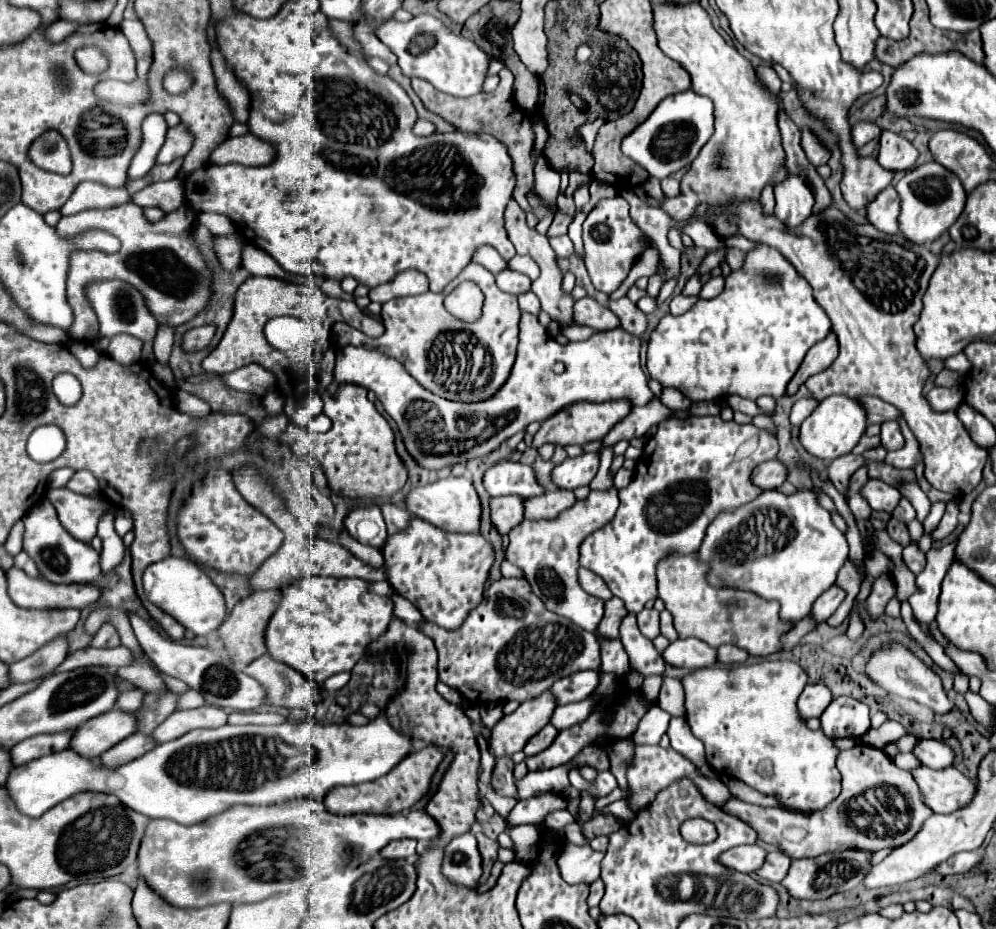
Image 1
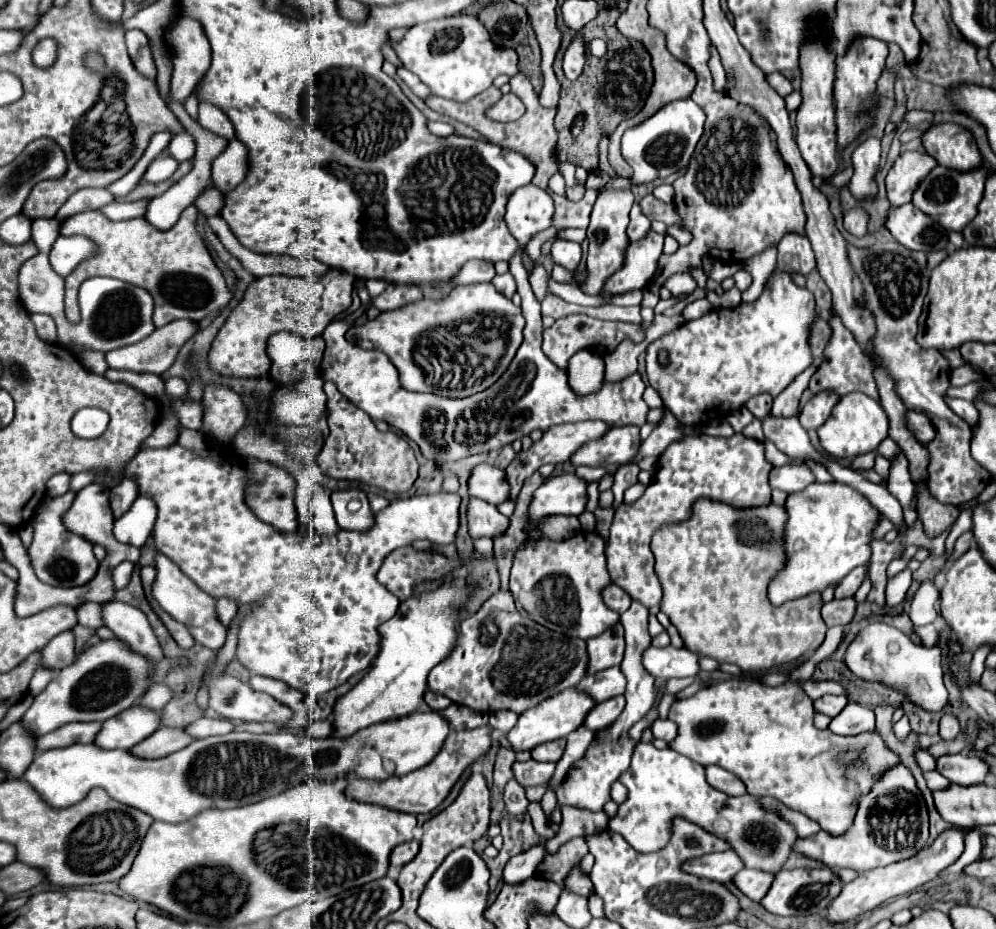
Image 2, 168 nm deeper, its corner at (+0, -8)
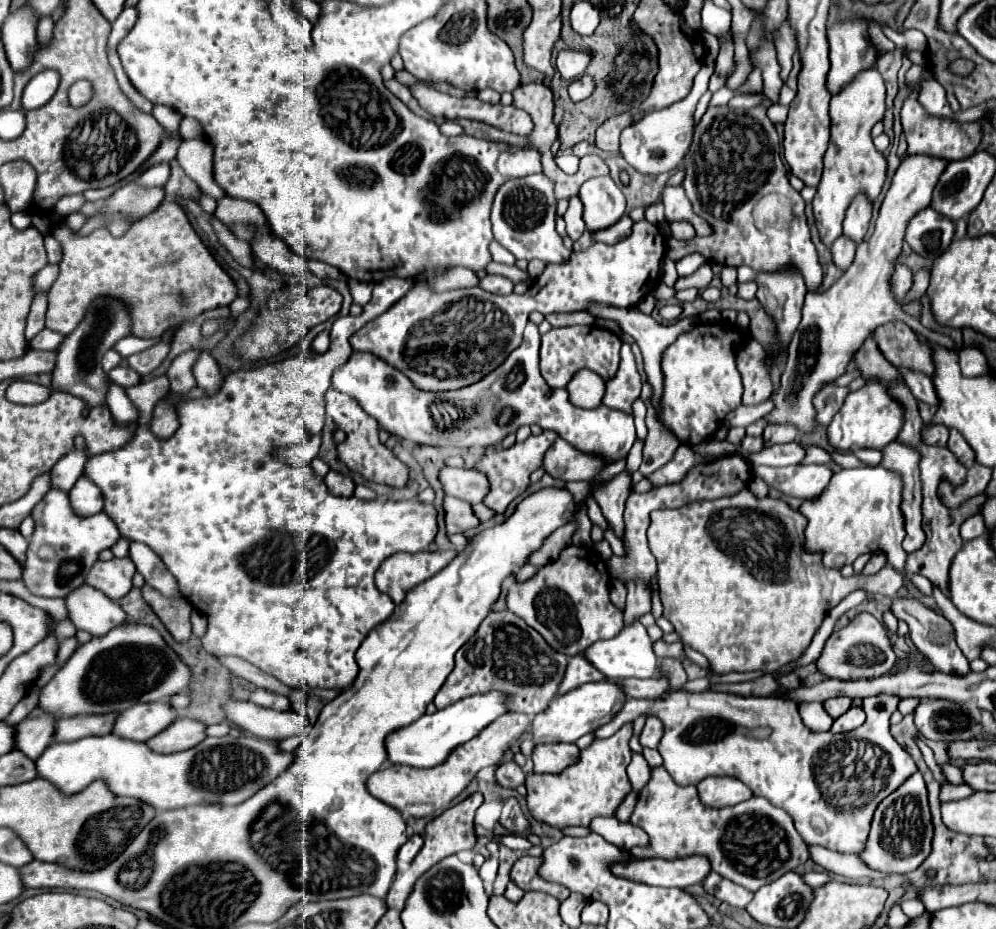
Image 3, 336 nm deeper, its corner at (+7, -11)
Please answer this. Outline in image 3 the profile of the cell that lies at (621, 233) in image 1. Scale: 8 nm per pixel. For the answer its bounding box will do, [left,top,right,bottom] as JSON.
[579,176,625,232]

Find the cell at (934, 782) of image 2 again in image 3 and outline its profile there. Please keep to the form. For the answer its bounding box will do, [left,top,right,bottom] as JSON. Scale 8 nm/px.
[941,782,973,802]

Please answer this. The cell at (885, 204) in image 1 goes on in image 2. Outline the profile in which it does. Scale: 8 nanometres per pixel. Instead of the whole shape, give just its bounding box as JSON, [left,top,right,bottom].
[886,203,948,251]

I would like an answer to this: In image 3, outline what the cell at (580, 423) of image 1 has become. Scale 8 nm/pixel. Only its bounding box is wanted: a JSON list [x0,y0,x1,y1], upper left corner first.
[477,430,559,512]

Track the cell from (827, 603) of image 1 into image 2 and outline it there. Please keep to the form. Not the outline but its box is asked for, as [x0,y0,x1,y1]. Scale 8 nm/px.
[834,563,870,599]

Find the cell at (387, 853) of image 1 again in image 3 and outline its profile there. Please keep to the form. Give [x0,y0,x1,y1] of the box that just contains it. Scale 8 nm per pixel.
[397,834,423,864]

